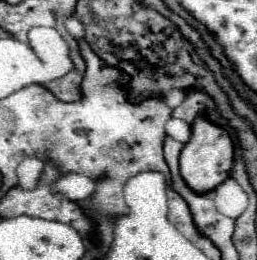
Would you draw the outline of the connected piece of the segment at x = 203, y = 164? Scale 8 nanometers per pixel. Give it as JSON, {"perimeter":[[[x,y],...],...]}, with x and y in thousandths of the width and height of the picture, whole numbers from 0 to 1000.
{"perimeter":[[[774,438],[743,492],[751,492],[751,515],[743,515],[735,546],[720,554],[704,608],[696,608],[704,677],[759,738],[805,738],[891,685],[891,662],[907,646],[914,554],[907,554],[907,531],[891,523],[891,508],[875,492],[813,469],[798,438]]]}

